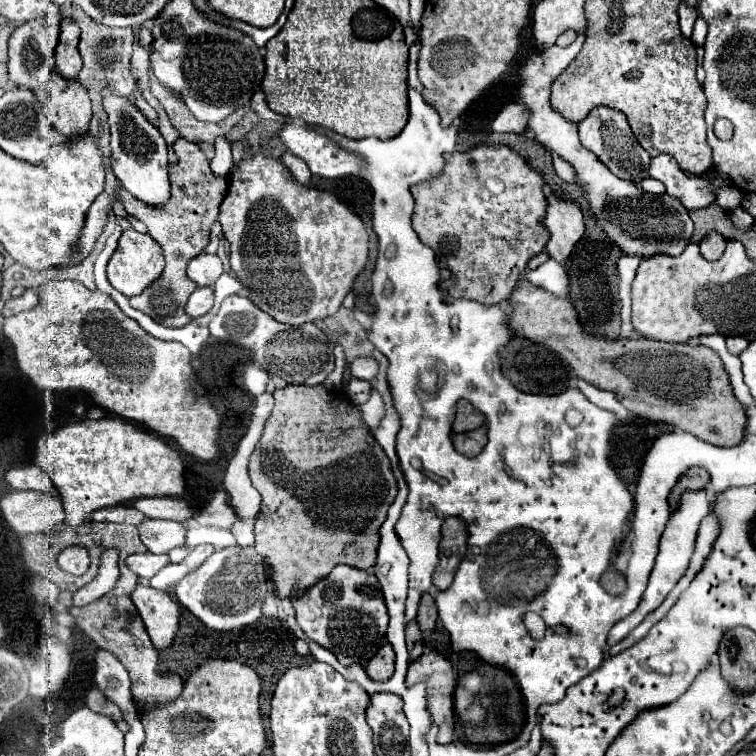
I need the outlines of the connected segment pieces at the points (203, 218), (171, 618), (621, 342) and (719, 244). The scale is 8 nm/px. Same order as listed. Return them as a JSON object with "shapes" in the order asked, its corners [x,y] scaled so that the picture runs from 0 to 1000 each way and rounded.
{"shapes":[[[[239,183],[231,188],[229,198],[234,201],[239,214],[234,220],[226,220],[226,241],[229,241],[226,270],[221,270],[216,278],[200,278],[200,272],[189,272],[189,267],[173,262],[173,257],[168,257],[168,251],[163,246],[155,246],[155,254],[149,262],[142,259],[139,254],[131,257],[131,262],[126,262],[126,267],[118,275],[115,288],[112,288],[112,302],[107,307],[107,320],[104,320],[104,325],[107,325],[107,331],[104,331],[107,341],[104,344],[110,344],[126,328],[128,315],[139,304],[139,294],[142,294],[147,270],[152,265],[157,265],[165,272],[171,286],[187,291],[197,302],[197,310],[202,312],[202,317],[210,320],[210,325],[216,328],[218,347],[221,347],[216,365],[210,370],[205,370],[194,384],[189,384],[189,389],[171,394],[171,399],[176,407],[187,410],[189,415],[194,415],[205,423],[213,423],[216,431],[239,434],[253,423],[253,421],[247,421],[247,415],[242,415],[242,405],[245,405],[250,389],[261,381],[247,368],[245,354],[247,354],[250,344],[258,341],[261,336],[266,336],[271,331],[271,325],[276,323],[279,296],[287,291],[290,272],[292,272],[298,254],[300,254],[300,235],[282,233],[274,206],[269,204],[269,198],[258,188],[245,188]]],[[[181,775],[173,786],[173,794],[179,796],[192,828],[194,839],[208,860],[218,860],[229,852],[234,833],[237,833],[237,802],[234,796],[221,786],[210,783],[197,775]]],[[[687,370],[684,384],[676,389],[673,399],[676,399],[679,437],[684,439],[689,437],[692,444],[697,444],[700,450],[721,455],[724,460],[737,466],[745,476],[750,476],[750,481],[763,492],[766,500],[776,503],[784,511],[792,511],[795,516],[811,519],[816,529],[843,550],[864,558],[888,561],[946,590],[972,590],[983,582],[983,566],[988,556],[985,542],[980,532],[970,524],[962,492],[956,489],[951,471],[943,463],[935,463],[930,458],[911,458],[911,455],[885,455],[861,447],[806,450],[795,444],[782,444],[771,439],[763,410],[753,394],[737,394],[718,381],[702,378],[697,370]]],[[[940,307],[940,310],[933,312],[933,317],[925,325],[927,325],[930,341],[935,341],[935,344],[951,344],[956,339],[956,333],[959,333],[959,323],[962,320],[948,307]]]]}

